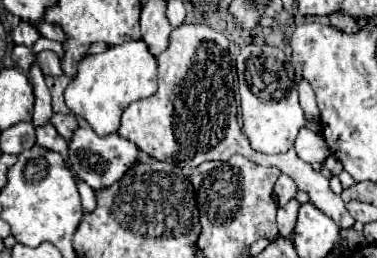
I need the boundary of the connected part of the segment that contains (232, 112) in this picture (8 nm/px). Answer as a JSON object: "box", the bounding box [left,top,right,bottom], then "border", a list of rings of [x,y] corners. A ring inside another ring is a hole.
{"box":[119,23,355,229],"border":[[[183,23],[171,31],[169,49],[157,57],[159,89],[155,95],[131,103],[121,117],[119,135],[133,141],[139,151],[157,161],[199,167],[205,161],[225,161],[231,155],[243,155],[257,165],[277,167],[289,175],[299,191],[311,197],[311,203],[331,217],[341,229],[353,227],[355,219],[349,215],[345,203],[329,187],[329,179],[321,171],[297,157],[295,149],[279,155],[265,155],[249,145],[249,139],[237,125],[237,105],[233,97],[233,75],[229,65],[227,37],[205,23]],[[175,121],[175,133],[173,133]]]}

